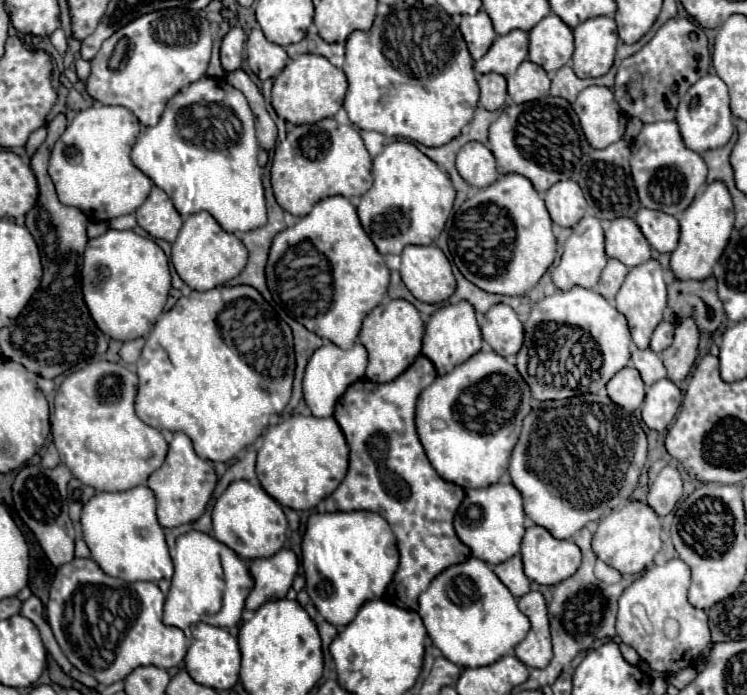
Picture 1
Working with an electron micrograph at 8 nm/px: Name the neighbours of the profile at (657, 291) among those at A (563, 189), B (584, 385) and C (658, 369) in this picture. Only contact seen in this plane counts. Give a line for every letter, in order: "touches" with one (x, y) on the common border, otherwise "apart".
A: apart
B: touches (626, 321)
C: touches (638, 347)

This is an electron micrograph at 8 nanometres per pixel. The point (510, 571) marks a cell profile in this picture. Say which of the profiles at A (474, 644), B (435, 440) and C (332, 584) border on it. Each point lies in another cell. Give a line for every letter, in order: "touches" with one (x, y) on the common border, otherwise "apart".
A: touches (502, 583)
B: apart
C: apart

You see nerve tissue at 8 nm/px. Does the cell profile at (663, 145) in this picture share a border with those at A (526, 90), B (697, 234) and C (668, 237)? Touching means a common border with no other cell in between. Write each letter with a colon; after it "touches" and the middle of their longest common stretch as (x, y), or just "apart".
A: apart
B: touches (693, 200)
C: touches (660, 211)

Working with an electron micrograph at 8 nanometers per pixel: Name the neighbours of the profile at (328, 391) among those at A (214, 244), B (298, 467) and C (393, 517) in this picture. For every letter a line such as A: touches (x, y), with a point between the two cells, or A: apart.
A: apart
B: touches (319, 417)
C: touches (343, 393)

